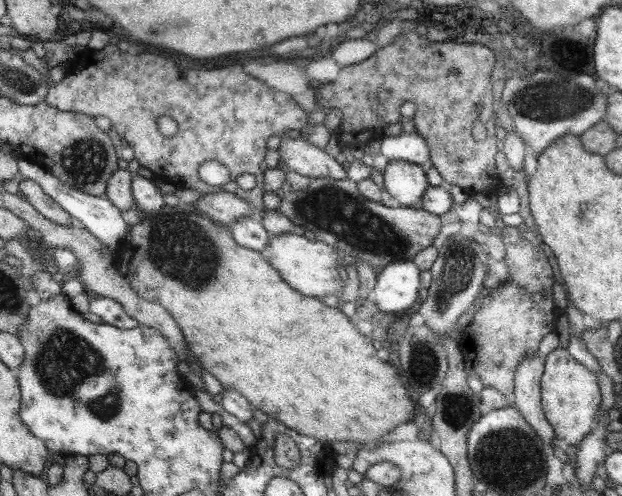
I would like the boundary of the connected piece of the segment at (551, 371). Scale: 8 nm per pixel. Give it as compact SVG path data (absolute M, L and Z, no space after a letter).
M557 348L545 358L545 361L540 388L543 390L543 407L547 419L556 431L557 440L579 446L592 431L593 422L599 412L601 392L597 376L593 376L593 372L575 360L565 348Z

